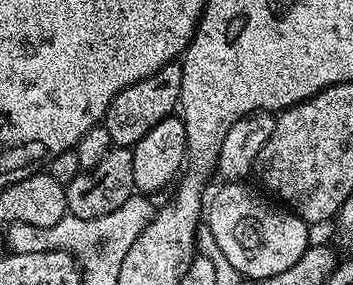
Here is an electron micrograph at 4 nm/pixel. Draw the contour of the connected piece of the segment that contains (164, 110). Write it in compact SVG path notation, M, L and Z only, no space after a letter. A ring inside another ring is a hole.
M175 60L164 68L152 72L152 76L144 76L115 96L112 104L108 104L104 124L108 128L108 136L112 136L115 146L134 147L160 120L171 117L179 109L182 100L182 63Z

